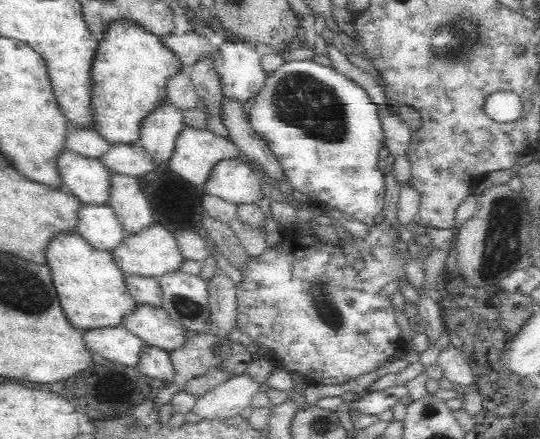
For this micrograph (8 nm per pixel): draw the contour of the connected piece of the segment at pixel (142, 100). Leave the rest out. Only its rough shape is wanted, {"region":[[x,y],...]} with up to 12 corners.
{"region":[[114,22],[90,70],[94,129],[135,145],[183,63]]}

